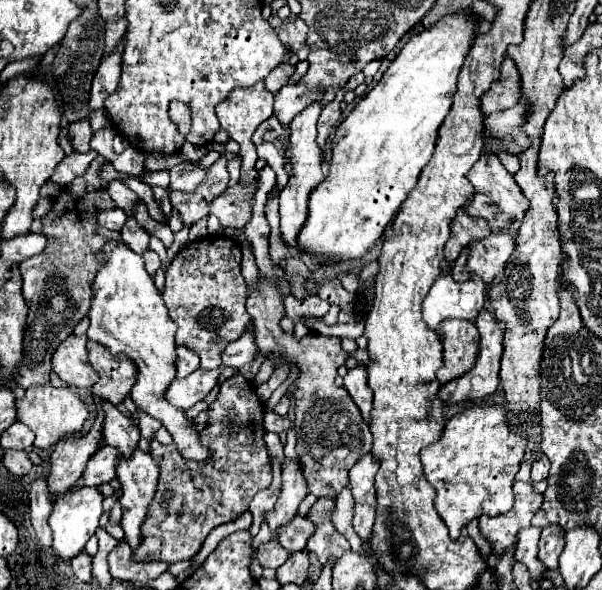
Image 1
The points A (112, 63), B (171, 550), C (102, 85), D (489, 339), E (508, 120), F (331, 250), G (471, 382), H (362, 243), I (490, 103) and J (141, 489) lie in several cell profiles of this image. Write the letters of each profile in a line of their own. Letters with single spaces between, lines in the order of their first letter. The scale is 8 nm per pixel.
A C
B
D G
E
F H
I
J

